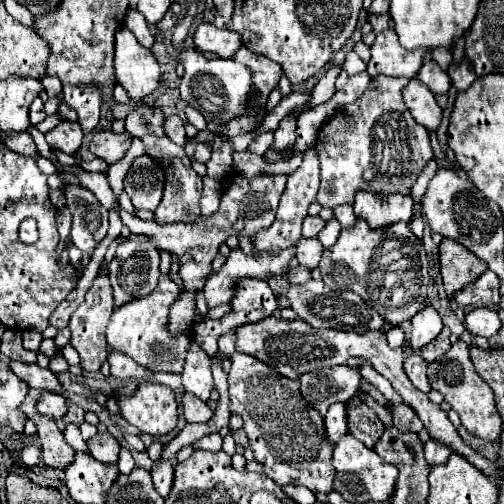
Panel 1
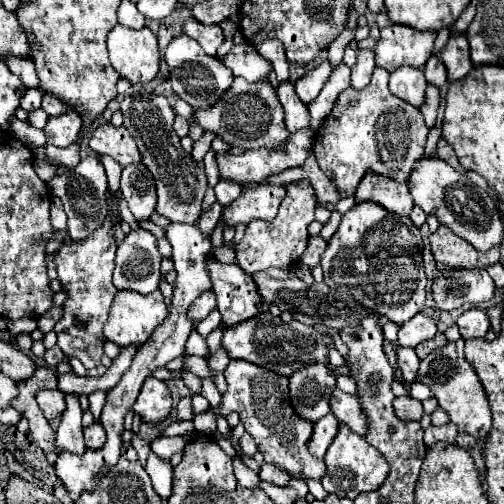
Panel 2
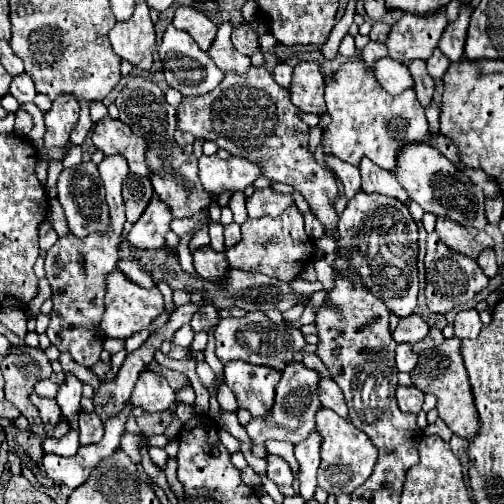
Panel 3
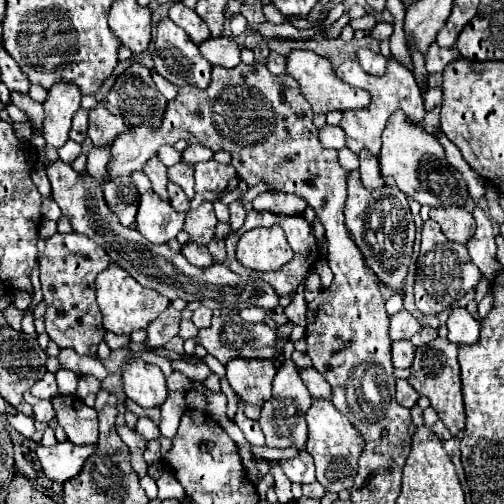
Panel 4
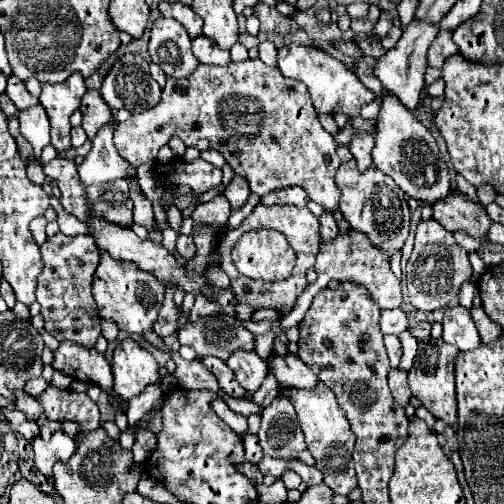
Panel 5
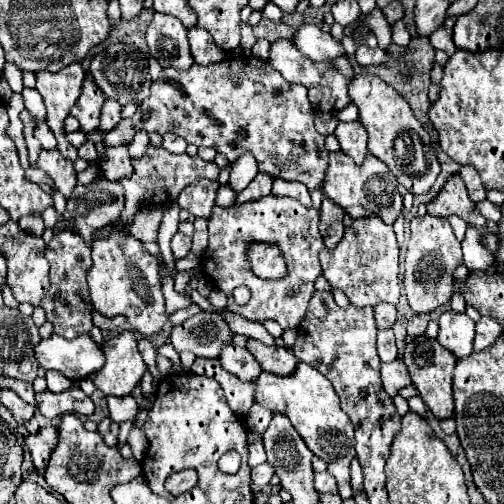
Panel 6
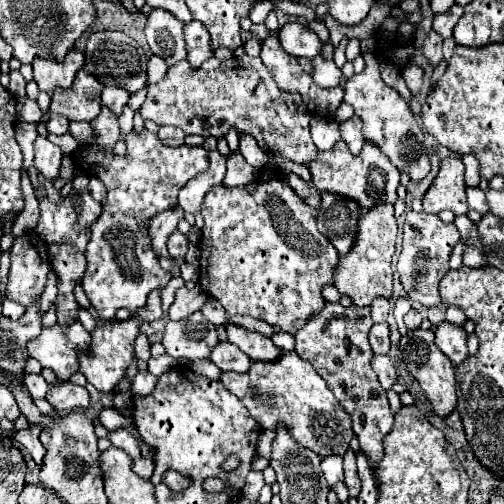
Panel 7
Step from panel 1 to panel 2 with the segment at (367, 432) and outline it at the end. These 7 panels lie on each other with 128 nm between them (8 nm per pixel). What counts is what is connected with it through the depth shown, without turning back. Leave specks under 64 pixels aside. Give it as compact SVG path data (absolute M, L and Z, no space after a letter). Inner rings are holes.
M334 388L332 390L332 398L330 398L330 410L332 410L332 414L338 420L346 422L352 432L364 436L364 432L366 432L366 418L362 414L362 408L360 408L356 396L344 394L342 390Z

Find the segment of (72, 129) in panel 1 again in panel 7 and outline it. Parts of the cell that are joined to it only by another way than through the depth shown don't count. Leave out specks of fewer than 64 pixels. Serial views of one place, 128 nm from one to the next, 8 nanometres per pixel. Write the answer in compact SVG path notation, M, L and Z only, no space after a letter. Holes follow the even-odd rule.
M76 48L68 50L64 60L54 58L34 58L34 80L40 90L52 94L56 86L68 88L74 80L74 74L82 68L84 54Z

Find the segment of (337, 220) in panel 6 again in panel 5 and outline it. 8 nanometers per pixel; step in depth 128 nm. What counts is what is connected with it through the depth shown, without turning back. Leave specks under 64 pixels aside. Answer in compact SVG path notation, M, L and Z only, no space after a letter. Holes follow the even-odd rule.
M324 212L320 216L320 236L322 236L322 242L330 242L334 240L338 234L338 224L336 224L336 218L332 212Z

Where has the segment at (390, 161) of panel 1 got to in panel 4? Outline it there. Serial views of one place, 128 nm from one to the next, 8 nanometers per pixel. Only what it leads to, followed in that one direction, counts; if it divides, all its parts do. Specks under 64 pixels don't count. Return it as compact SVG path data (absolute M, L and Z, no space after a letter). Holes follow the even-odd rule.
M388 56L388 66L386 66L386 74L382 76L372 76L368 72L362 70L362 66L356 62L356 60L346 60L344 64L340 64L336 68L338 76L342 80L346 80L348 84L352 86L358 86L358 88L364 88L372 94L372 104L364 110L348 110L348 112L342 112L342 122L340 122L340 128L344 128L346 132L346 146L352 150L352 152L360 152L364 148L368 148L374 156L380 154L380 136L382 136L382 130L386 126L386 120L388 116L394 112L394 110L404 110L404 114L414 122L422 122L424 120L424 104L422 104L422 96L420 96L420 90L416 86L416 80L414 80L414 74L412 70L408 70L398 58L394 56Z

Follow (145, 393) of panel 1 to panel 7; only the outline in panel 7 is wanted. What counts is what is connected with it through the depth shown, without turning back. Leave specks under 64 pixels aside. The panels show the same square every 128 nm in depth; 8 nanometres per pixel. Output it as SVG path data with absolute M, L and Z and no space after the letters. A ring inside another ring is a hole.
M152 292L152 296L148 296L148 304L144 308L138 308L134 316L130 316L128 320L122 322L106 322L106 324L98 324L96 330L90 334L92 342L90 348L86 352L78 352L80 356L80 372L88 378L88 382L100 390L100 392L112 392L114 386L122 380L132 356L134 356L134 340L136 334L140 330L142 324L150 322L150 320L158 320L162 316L162 308L160 308L160 292Z

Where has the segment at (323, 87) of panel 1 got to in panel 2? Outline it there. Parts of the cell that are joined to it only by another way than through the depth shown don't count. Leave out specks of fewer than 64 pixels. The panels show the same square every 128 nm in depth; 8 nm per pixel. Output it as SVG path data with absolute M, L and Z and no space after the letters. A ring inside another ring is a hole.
M346 28L346 30L328 46L328 60L330 60L332 68L334 68L336 64L340 64L342 52L344 52L344 48L350 44L352 38L354 38L354 28Z

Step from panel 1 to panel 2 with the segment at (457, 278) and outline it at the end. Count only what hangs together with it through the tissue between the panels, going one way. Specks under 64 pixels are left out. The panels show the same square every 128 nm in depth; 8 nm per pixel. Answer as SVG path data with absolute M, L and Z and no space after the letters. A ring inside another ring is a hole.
M444 224L438 226L434 234L430 234L430 246L434 260L442 268L488 268L490 264L500 260L500 246L492 250L478 252L472 244L464 242Z

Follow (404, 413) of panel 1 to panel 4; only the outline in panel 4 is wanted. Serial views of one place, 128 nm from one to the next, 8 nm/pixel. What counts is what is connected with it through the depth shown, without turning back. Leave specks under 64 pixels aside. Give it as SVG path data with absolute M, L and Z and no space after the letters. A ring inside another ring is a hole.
M396 380L396 402L402 404L404 408L412 408L418 402L420 394L406 382L406 380Z

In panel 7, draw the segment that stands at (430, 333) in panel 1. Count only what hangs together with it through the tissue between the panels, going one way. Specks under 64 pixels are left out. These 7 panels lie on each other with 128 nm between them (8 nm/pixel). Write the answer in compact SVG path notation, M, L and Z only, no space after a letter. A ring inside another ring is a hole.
M376 298L376 300L372 300L370 308L372 308L372 320L374 320L374 322L384 322L384 320L388 318L390 304L388 304L386 298Z

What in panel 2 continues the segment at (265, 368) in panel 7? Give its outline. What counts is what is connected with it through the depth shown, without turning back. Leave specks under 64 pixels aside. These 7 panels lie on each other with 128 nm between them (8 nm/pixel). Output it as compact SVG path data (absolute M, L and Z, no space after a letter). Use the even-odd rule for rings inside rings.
M340 422L338 434L334 436L334 440L326 452L324 462L326 462L326 472L320 478L320 482L326 492L336 494L338 498L354 500L360 492L376 490L384 482L384 476L388 476L386 458L374 446L370 446L362 436L352 432L344 422Z

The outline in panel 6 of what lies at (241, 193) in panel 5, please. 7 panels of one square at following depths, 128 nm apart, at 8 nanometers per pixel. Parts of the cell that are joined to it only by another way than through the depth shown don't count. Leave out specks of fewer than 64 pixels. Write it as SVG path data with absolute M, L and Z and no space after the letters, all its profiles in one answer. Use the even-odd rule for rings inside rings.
M250 152L242 154L234 164L232 164L232 174L230 174L230 186L240 192L244 190L258 174L258 164Z

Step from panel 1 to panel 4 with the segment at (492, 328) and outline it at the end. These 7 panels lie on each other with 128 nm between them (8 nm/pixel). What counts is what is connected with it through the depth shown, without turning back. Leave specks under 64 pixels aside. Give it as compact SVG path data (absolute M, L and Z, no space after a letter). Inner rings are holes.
M454 308L446 326L448 326L448 340L458 346L470 346L478 340L480 322L466 308Z

